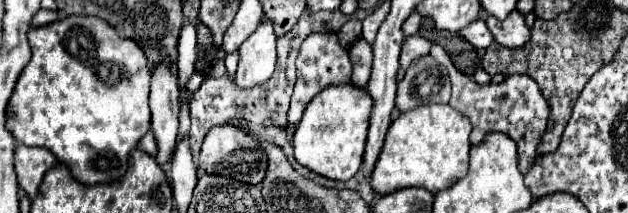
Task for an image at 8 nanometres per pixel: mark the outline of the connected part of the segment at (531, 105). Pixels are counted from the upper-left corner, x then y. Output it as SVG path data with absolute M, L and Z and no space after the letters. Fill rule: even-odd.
M431 45L429 55L435 57L439 63L443 63L449 71L449 77L453 83L453 95L451 95L449 105L455 111L463 113L471 121L471 125L473 125L471 143L477 145L491 131L501 131L501 133L509 135L511 139L515 139L515 143L519 147L519 169L521 169L521 173L527 173L527 167L531 167L531 163L535 159L537 145L547 127L547 117L549 117L549 105L543 99L537 83L529 75L509 75L499 85L493 85L493 83L477 85L469 75L463 75L461 71L455 69L455 65L449 61L443 47Z

